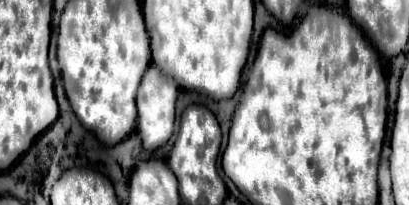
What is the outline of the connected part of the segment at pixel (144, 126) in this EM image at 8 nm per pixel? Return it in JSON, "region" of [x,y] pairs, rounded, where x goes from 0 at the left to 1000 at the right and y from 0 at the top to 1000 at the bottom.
{"region":[[[364,317],[335,454],[335,659],[345,659],[350,717],[359,737],[399,717],[423,659],[428,493],[428,395],[389,366],[389,337],[379,317]]]}

